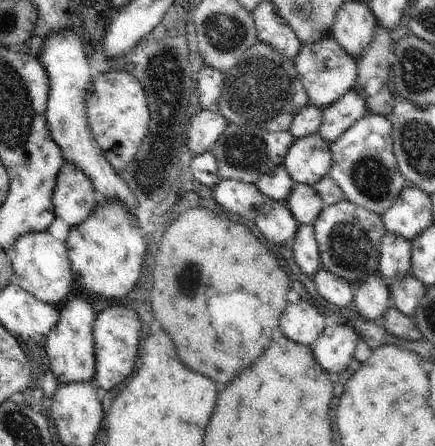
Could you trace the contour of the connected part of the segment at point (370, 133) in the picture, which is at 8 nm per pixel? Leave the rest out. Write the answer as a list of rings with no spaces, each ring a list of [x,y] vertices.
[[[369,112],[366,116],[357,120],[356,124],[348,128],[344,134],[341,134],[340,138],[330,143],[332,162],[329,175],[342,188],[345,199],[358,204],[358,206],[364,206],[370,212],[380,216],[396,202],[396,198],[400,196],[402,188],[408,184],[406,177],[400,172],[396,162],[393,151],[392,129],[392,123],[386,115]]]

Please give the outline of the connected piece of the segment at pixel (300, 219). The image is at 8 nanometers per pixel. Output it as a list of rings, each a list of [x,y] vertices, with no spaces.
[[[295,183],[286,206],[300,225],[313,224],[320,212],[324,210],[325,204],[314,185]]]

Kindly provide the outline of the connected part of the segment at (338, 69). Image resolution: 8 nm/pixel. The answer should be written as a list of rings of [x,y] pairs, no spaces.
[[[322,36],[314,44],[301,45],[298,56],[294,58],[298,76],[308,94],[309,104],[316,108],[326,108],[342,98],[358,80],[358,58],[352,58],[340,44],[329,36]]]

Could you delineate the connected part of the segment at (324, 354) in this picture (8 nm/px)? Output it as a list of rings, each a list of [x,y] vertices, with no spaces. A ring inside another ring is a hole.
[[[344,324],[344,326],[324,327],[322,334],[312,346],[314,358],[326,372],[342,372],[350,368],[359,339],[360,334],[355,326],[348,328]]]

